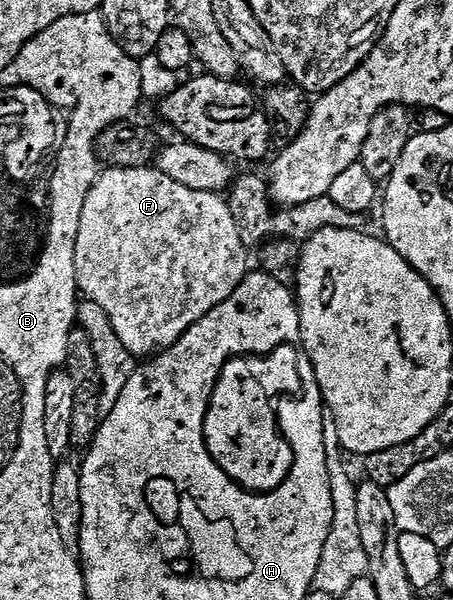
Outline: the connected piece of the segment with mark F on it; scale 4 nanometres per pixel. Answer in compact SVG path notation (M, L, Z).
M147 167L145 169L107 168L105 171L99 172L98 178L94 180L93 187L88 191L88 199L84 199L84 211L80 214L80 235L76 235L76 279L78 280L78 291L83 298L100 303L100 307L104 307L104 315L108 315L108 319L112 319L112 327L116 331L116 335L120 335L120 343L124 343L124 347L128 347L128 351L134 358L150 359L161 353L163 349L172 348L188 331L188 327L192 327L204 315L208 315L208 311L212 311L220 303L224 303L224 299L228 299L228 295L232 295L232 291L236 291L236 287L240 287L240 283L245 279L248 272L246 253L248 253L248 247L244 243L240 227L232 215L230 202L225 196L209 193L208 191L192 191L192 187L184 187L184 183L176 183L176 179L170 179L168 175L164 175L156 167Z

